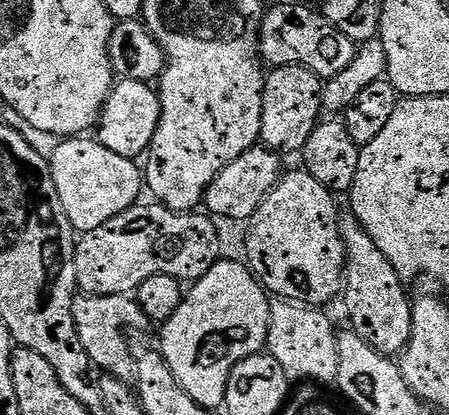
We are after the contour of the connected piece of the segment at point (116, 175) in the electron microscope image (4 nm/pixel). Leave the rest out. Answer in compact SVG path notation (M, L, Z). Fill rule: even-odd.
M65 138L49 156L49 180L53 183L53 200L61 216L77 234L90 232L95 226L115 218L139 202L139 164L99 144L96 139Z

